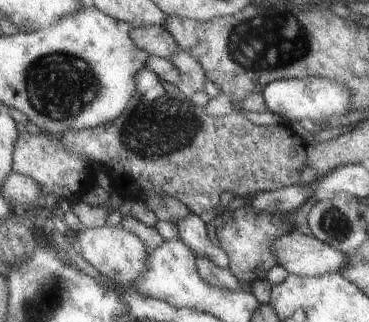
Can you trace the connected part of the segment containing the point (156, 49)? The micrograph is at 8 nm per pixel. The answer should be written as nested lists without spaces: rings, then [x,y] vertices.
[[[151,26],[151,28],[133,28],[129,34],[133,38],[133,44],[147,52],[149,56],[159,56],[159,58],[169,58],[177,52],[177,42],[171,32],[167,32],[161,26]]]

